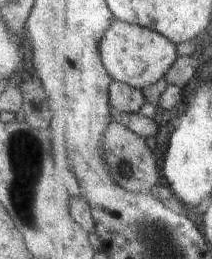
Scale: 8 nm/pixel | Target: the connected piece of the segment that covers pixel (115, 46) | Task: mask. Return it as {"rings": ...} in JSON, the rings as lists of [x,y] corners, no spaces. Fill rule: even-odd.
{"rings":[[[116,19],[111,29],[107,31],[102,51],[104,63],[108,63],[108,71],[112,74],[115,81],[118,80],[133,85],[141,90],[152,87],[152,85],[156,85],[160,80],[164,80],[166,73],[174,67],[174,63],[178,59],[178,47],[176,47],[176,44],[171,39],[168,39],[168,36],[152,28],[147,28],[140,24],[131,24],[120,19]]]}

